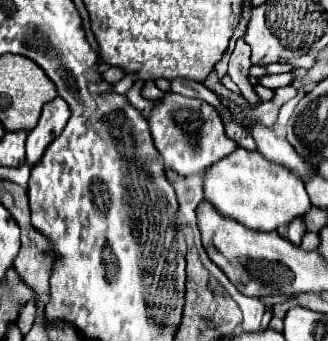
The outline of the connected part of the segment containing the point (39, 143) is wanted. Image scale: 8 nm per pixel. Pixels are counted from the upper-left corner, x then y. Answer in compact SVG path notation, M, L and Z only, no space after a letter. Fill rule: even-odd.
M56 96L42 108L38 126L28 132L26 140L26 162L30 164L30 168L40 162L46 146L64 130L69 118L70 108L60 96Z

